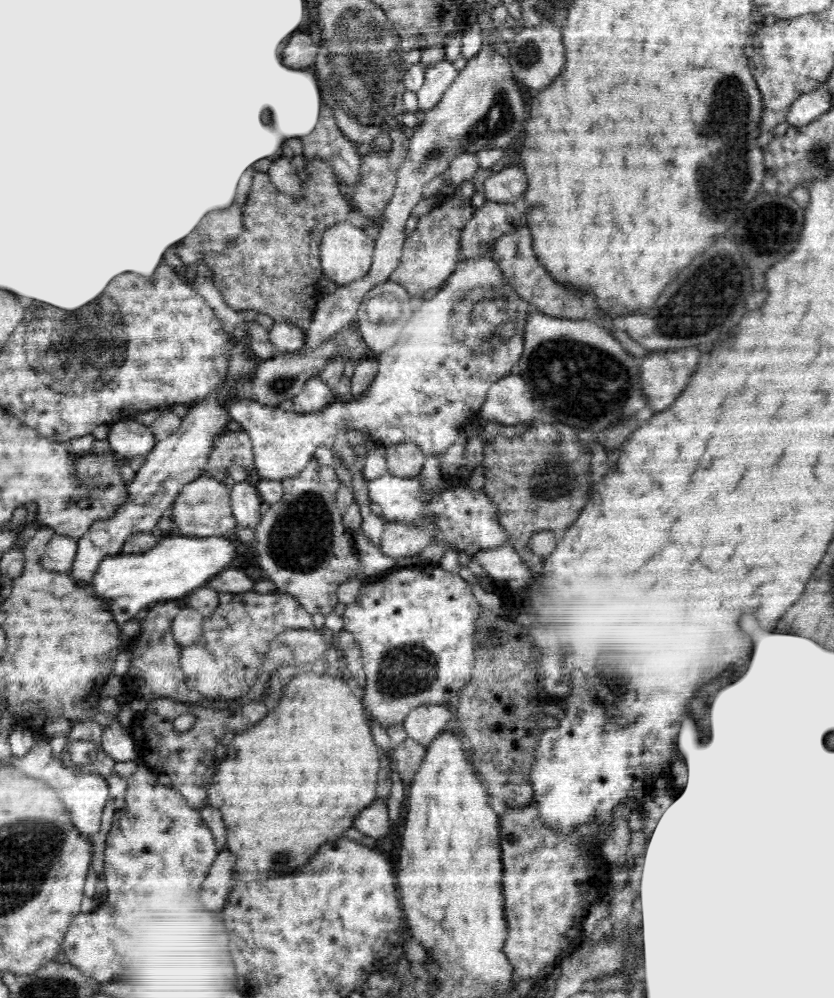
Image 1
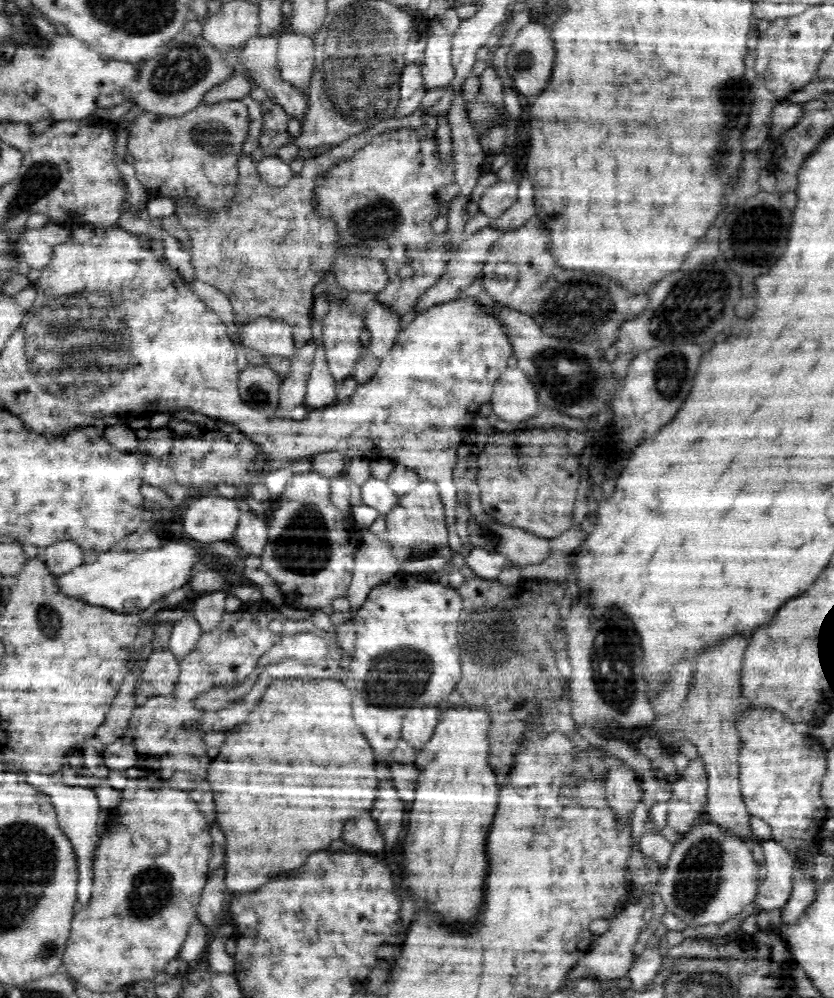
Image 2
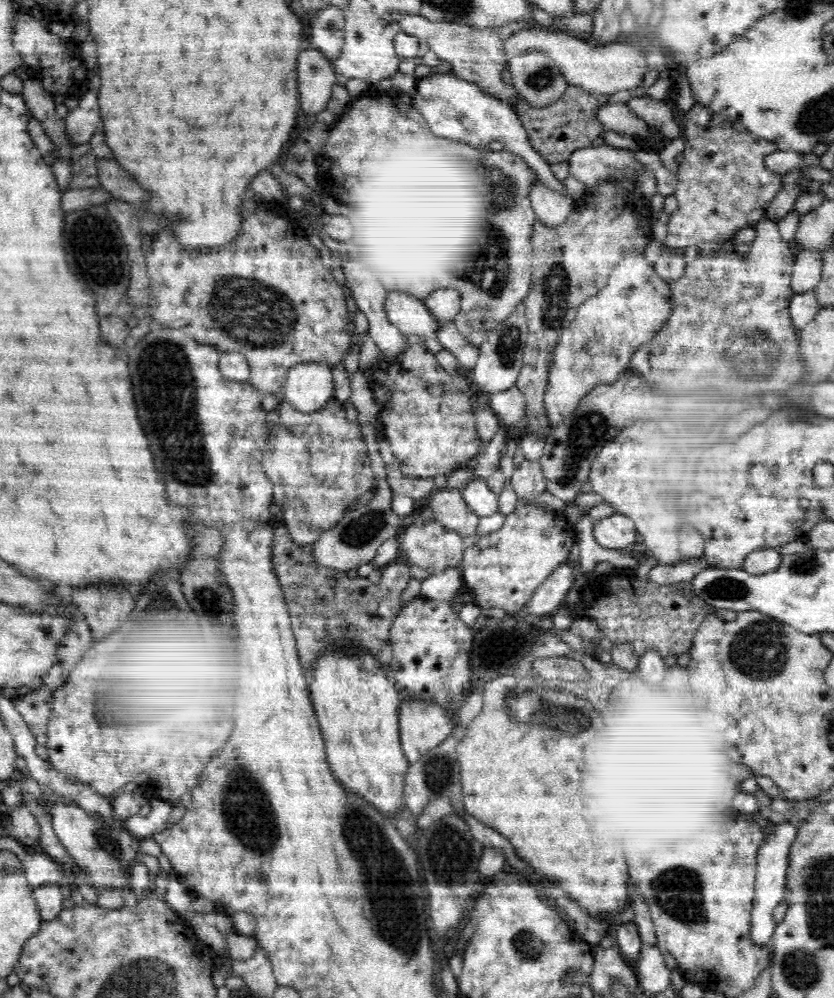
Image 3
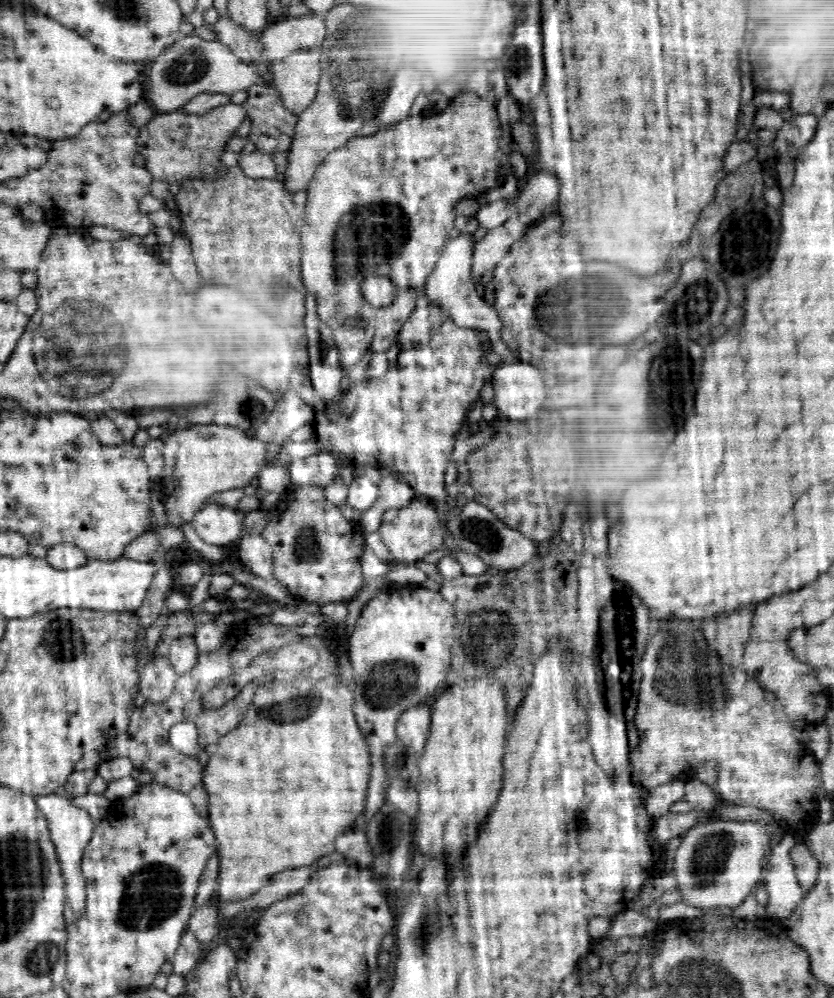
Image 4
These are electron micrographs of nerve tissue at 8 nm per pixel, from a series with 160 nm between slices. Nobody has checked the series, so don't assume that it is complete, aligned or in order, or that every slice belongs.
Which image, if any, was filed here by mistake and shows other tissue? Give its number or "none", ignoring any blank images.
none

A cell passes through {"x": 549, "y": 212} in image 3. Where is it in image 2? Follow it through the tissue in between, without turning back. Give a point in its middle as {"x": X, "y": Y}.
{"x": 360, "y": 51}

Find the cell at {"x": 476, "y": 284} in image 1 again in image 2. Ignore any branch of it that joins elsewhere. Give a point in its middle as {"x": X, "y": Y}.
{"x": 114, "y": 332}

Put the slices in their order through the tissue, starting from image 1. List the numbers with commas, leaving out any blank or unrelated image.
1, 2, 4, 3

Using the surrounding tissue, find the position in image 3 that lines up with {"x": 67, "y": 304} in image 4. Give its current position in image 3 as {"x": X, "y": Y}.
{"x": 766, "y": 304}

